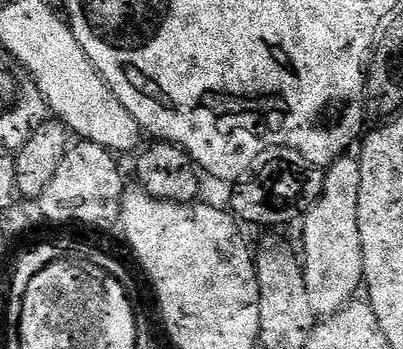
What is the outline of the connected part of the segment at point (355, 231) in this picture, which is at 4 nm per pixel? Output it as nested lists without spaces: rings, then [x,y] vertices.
[[[353,155],[339,156],[325,169],[326,181],[318,200],[301,217],[302,273],[315,309],[322,314],[333,314],[345,308],[359,295],[364,281],[364,254],[358,225],[358,191],[360,166]]]

